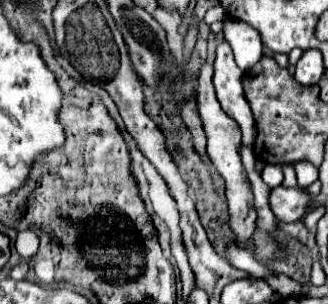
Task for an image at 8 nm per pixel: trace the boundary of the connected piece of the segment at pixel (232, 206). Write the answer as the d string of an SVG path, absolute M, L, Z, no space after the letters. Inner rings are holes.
M203 65L201 73L199 73L199 85L197 85L197 101L199 101L199 115L203 119L203 127L207 133L207 153L213 161L213 165L217 167L219 175L225 179L225 197L229 203L229 215L231 215L231 227L239 239L241 245L247 243L247 239L253 235L255 231L255 219L257 219L257 211L253 205L253 191L251 191L251 183L247 179L245 167L241 163L239 157L239 149L241 149L241 131L239 125L227 117L227 113L221 109L217 97L215 97L215 89L213 89L213 67L211 65Z

